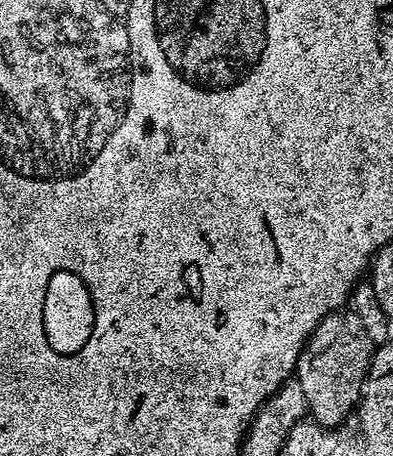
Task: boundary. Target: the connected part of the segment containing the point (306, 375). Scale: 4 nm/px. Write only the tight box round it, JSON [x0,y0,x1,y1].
[296,308,376,428]

